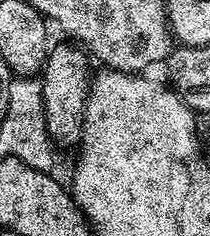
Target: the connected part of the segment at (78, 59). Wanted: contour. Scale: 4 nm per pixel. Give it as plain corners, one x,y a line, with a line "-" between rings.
70,42
65,43
58,45
55,43
49,49
46,64
40,71
47,132
59,149
70,148
73,144
75,147
82,143
82,131
86,121
86,103
92,79
91,57
81,47

